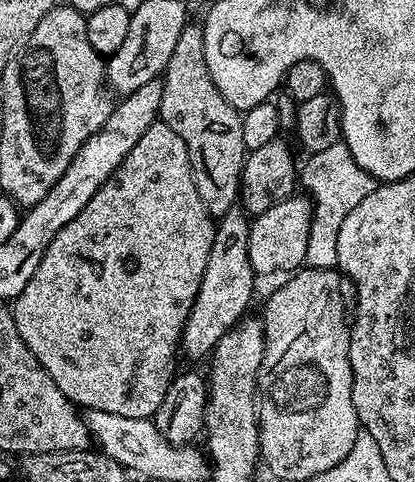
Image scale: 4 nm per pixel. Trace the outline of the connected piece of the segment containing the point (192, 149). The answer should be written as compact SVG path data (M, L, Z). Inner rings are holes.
M187 25L180 33L180 41L176 41L176 49L172 57L168 57L168 65L160 76L162 80L162 96L158 114L161 122L176 133L184 141L188 149L188 157L192 165L192 173L196 181L196 193L200 193L200 201L204 201L204 209L211 217L227 215L235 210L242 189L242 167L246 164L248 154L244 145L244 129L242 115L216 89L216 81L212 81L212 73L208 73L208 61L204 61L204 37L198 25Z

